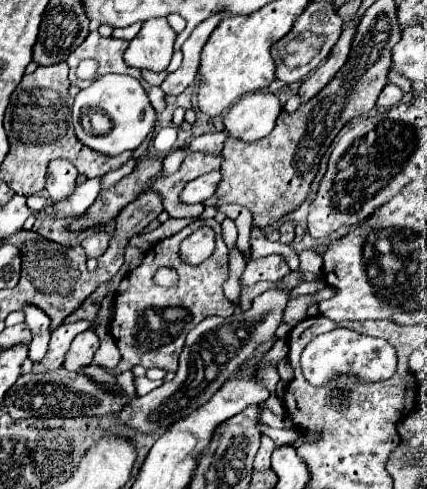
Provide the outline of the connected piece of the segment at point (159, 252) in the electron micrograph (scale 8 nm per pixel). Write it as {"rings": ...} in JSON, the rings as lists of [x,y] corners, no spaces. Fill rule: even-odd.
{"rings":[[[195,219],[191,225],[187,225],[173,237],[159,241],[155,247],[151,247],[145,253],[145,259],[141,261],[141,265],[123,277],[115,293],[115,317],[111,321],[111,335],[115,339],[115,345],[121,351],[119,371],[129,371],[133,365],[143,365],[145,369],[159,367],[163,371],[177,371],[179,353],[185,345],[187,333],[205,317],[233,315],[235,305],[223,293],[223,283],[229,277],[227,245],[219,241],[213,255],[197,267],[187,265],[179,257],[181,241],[201,225],[211,227],[211,219]],[[165,265],[177,269],[179,273],[179,281],[175,287],[157,287],[153,283],[155,271]]]}

